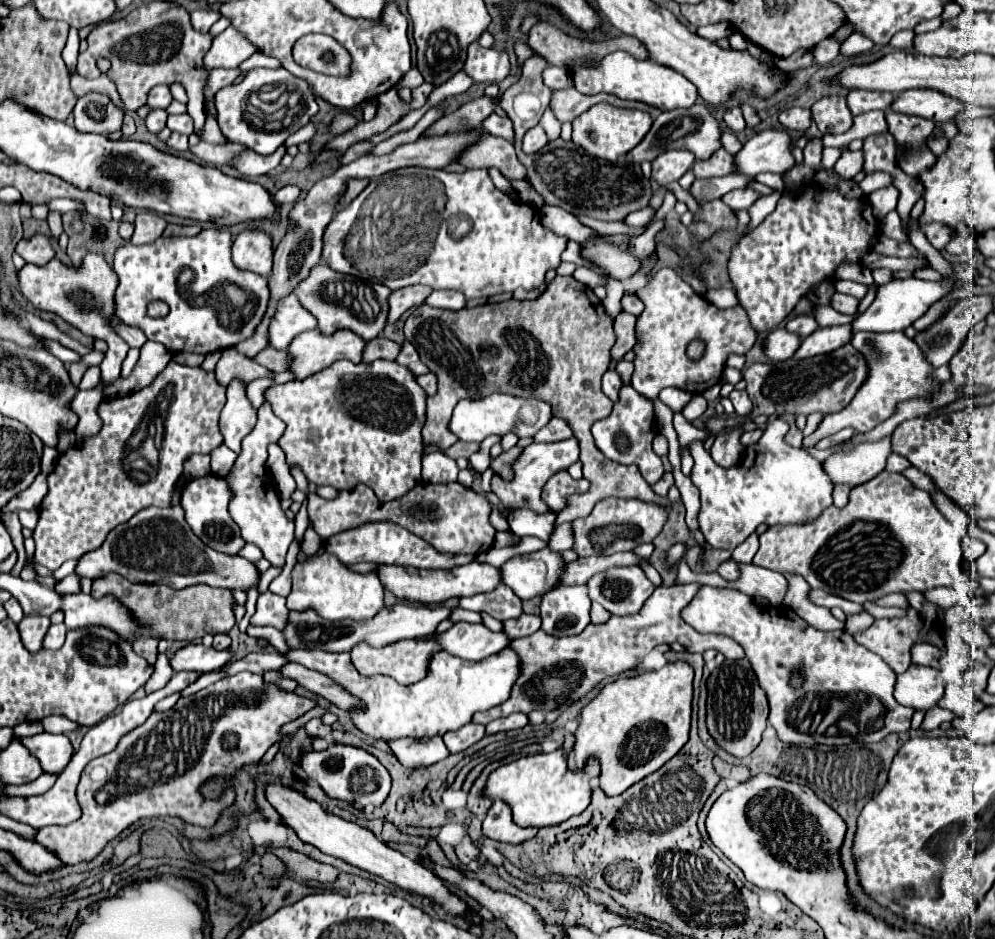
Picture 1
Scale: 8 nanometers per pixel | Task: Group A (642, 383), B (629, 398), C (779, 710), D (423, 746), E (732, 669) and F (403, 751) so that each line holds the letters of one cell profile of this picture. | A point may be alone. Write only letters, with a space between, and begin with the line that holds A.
A
B
C
D F
E

